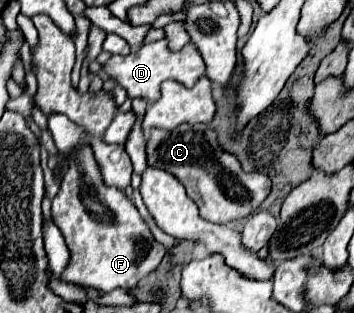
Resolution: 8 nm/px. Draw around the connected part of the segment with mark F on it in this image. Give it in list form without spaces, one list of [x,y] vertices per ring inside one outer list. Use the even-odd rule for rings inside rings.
[[[84,143],[80,149],[74,149],[68,157],[68,167],[64,179],[60,181],[60,191],[52,201],[52,217],[58,229],[64,233],[66,245],[72,253],[72,261],[64,273],[66,283],[78,283],[94,287],[102,293],[108,293],[116,287],[134,289],[136,283],[148,277],[164,259],[164,245],[156,243],[150,229],[138,215],[134,203],[116,187],[108,187],[100,177],[100,165],[94,159],[92,145]],[[82,187],[96,193],[100,205],[84,205]]]

